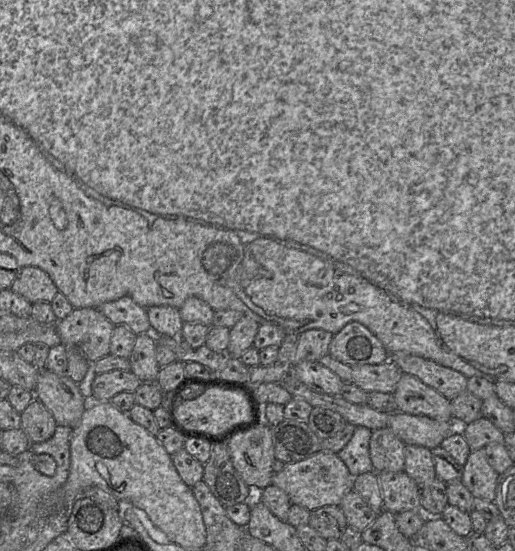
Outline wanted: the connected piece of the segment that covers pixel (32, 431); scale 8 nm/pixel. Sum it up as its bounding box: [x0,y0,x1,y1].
[20,399,55,443]

